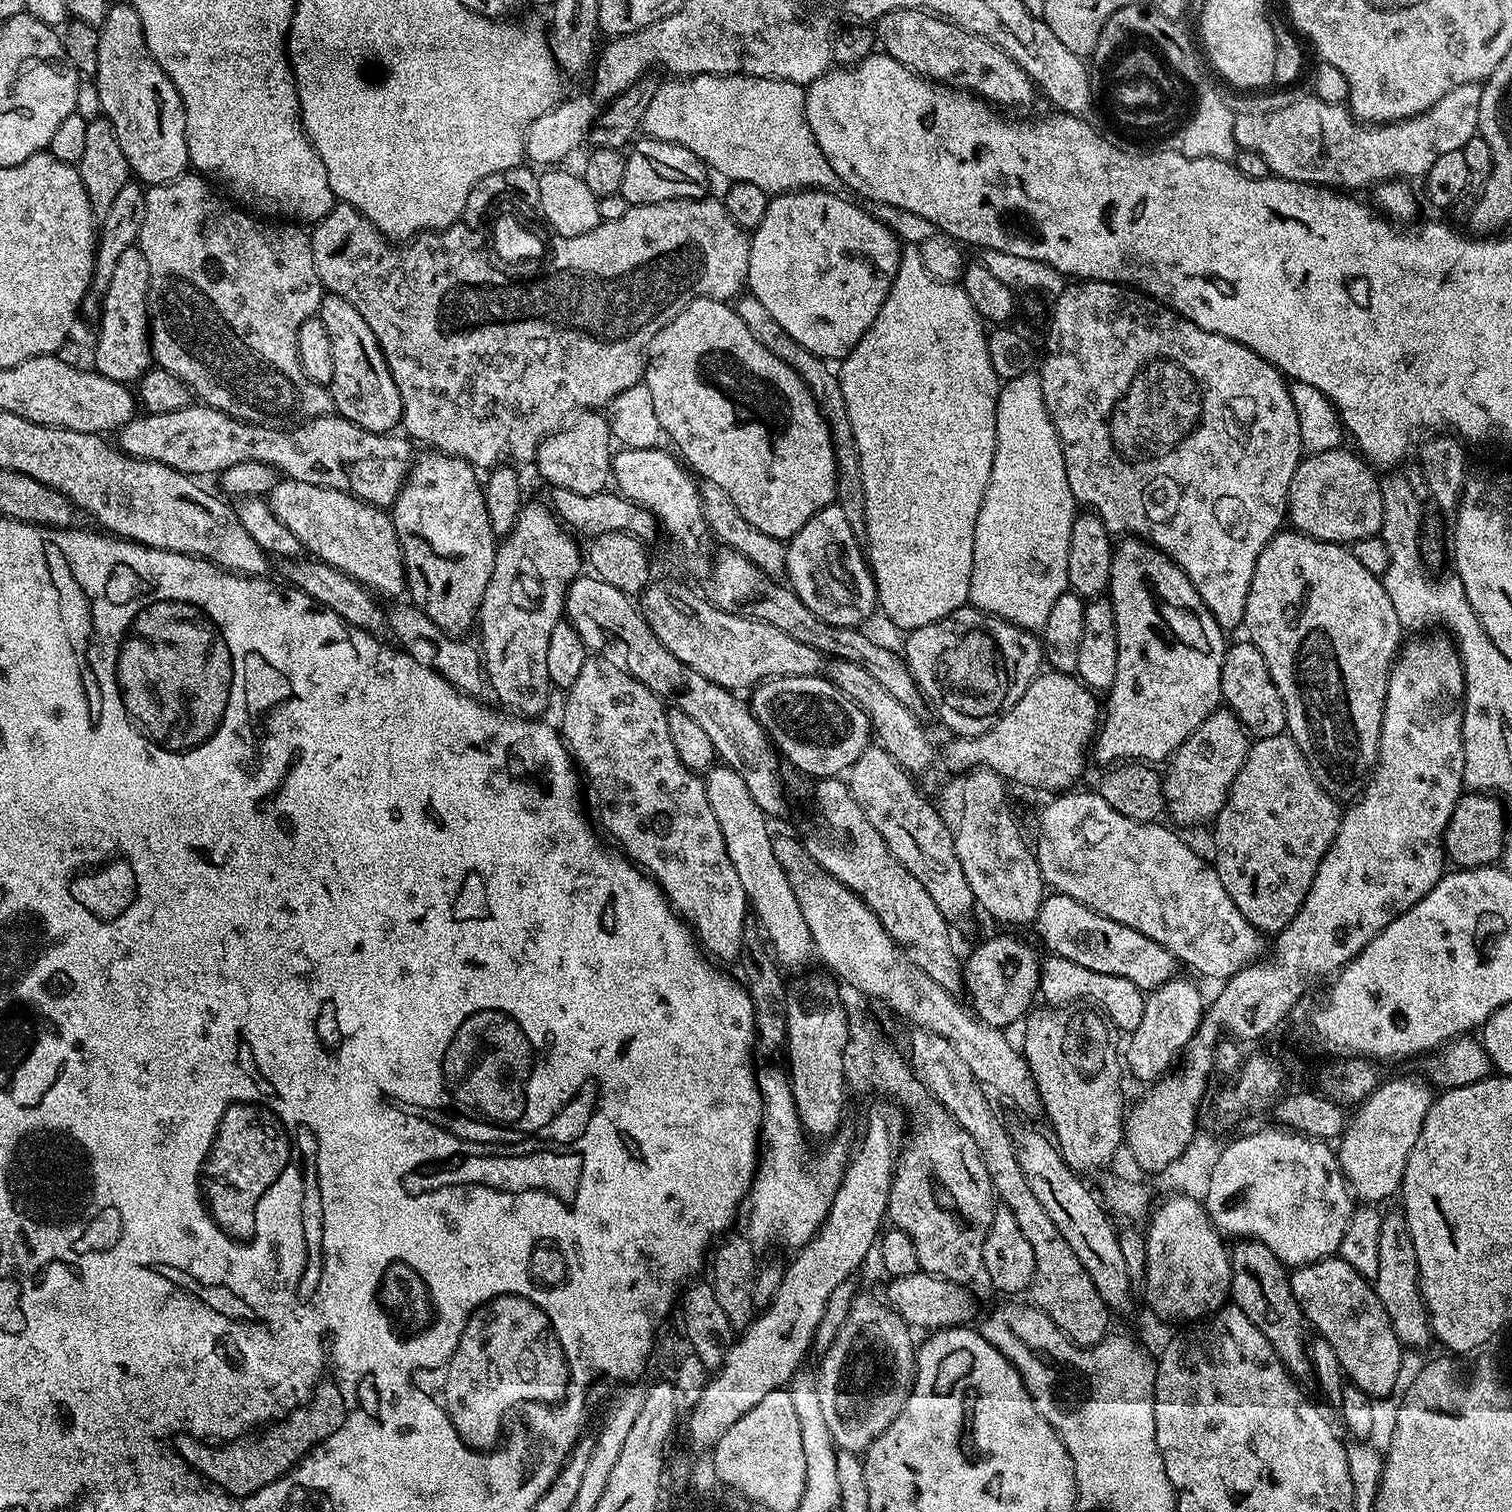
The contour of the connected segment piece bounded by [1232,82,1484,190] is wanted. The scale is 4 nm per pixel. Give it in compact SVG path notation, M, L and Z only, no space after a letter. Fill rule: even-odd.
M1466 82L1462 86L1454 86L1450 94L1442 94L1430 110L1408 120L1394 120L1391 124L1374 124L1361 122L1352 115L1344 104L1322 102L1315 94L1308 94L1305 100L1292 100L1281 108L1272 108L1269 112L1248 112L1237 115L1232 127L1232 137L1236 139L1237 149L1254 150L1254 154L1262 154L1266 158L1269 173L1282 180L1293 180L1313 186L1327 186L1337 190L1364 188L1375 186L1381 182L1399 180L1401 178L1422 178L1442 158L1442 154L1459 152L1470 142L1470 138L1478 135L1480 123L1478 110L1482 106L1483 83Z

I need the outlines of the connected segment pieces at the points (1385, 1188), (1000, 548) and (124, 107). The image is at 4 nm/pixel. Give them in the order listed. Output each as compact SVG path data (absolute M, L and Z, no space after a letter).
M1420 1080L1377 1083L1371 1096L1363 1100L1353 1116L1351 1113L1344 1125L1344 1133L1338 1138L1335 1153L1344 1178L1353 1197L1365 1205L1379 1205L1379 1200L1388 1200L1401 1191L1410 1150L1414 1150L1414 1142L1418 1140L1422 1122L1426 1120L1434 1099L1433 1089Z
M1035 371L1018 374L1018 378L1001 383L998 410L996 411L996 449L994 462L990 470L990 482L986 486L986 494L982 498L982 506L978 510L978 522L974 526L974 566L970 574L970 594L968 599L971 607L981 608L993 616L1001 616L1004 620L1015 624L1017 628L1027 628L1029 632L1039 633L1046 626L1046 618L1054 602L1060 595L1069 591L1068 571L1066 562L1070 554L1070 526L1074 526L1074 518L1078 515L1078 505L1070 490L1070 482L1066 478L1066 462L1060 439L1056 433L1054 422L1046 410L1046 402L1042 398L1042 382Z
M113 3L109 7L108 13L104 21L98 25L100 29L100 37L98 38L98 70L94 77L96 83L96 96L100 99L100 108L103 119L109 120L114 126L114 134L118 134L118 146L122 146L122 154L126 154L126 162L129 169L134 173L135 179L141 185L151 186L154 184L165 184L171 180L176 180L179 176L185 175L189 171L190 161L188 158L188 147L186 146L186 118L184 117L184 103L178 94L178 90L174 86L174 82L170 82L170 78L166 74L166 70L162 70L162 66L158 66L156 59L150 54L150 50L146 46L146 38L142 30L142 18L138 18L138 10L132 8L131 3L124 4Z

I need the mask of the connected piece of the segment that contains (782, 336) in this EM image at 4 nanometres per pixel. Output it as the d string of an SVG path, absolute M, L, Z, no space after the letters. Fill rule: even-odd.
M751 294L741 295L735 303L736 312L746 323L746 328L750 334L762 343L762 346L770 350L775 357L781 358L807 383L808 389L811 390L812 396L816 399L816 404L824 416L824 420L831 430L831 440L835 452L836 466L836 499L842 514L846 517L846 522L853 531L855 540L860 545L865 545L868 541L866 534L865 522L865 490L862 488L862 478L860 476L861 466L858 458L857 443L854 442L854 432L850 427L849 414L846 412L845 398L842 397L842 390L839 375L832 369L831 365L821 359L820 356L814 355L804 346L799 346L790 334L783 330L782 326L775 322L771 317L766 306L759 302L756 296ZM739 301L739 302L738 302Z

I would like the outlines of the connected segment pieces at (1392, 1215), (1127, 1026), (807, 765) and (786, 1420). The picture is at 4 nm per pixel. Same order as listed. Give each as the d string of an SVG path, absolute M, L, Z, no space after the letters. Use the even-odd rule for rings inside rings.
M1385 1211L1382 1230L1378 1234L1378 1274L1374 1287L1401 1345L1424 1348L1433 1339L1432 1327L1428 1325L1428 1311L1420 1293L1418 1254L1414 1254L1414 1238L1410 1238L1410 1226L1403 1211Z
M1055 954L1043 957L1038 992L1041 997L1044 995L1043 1003L1048 1006L1072 1006L1077 1002L1091 1002L1117 1029L1120 1027L1124 1034L1131 1034L1138 1022L1142 1022L1146 996L1138 986L1134 986L1134 982L1130 982L1130 978L1098 974L1094 970L1086 970L1086 966L1078 966L1078 962L1070 962Z
M781 676L757 684L751 693L752 715L764 727L779 755L798 771L811 778L836 778L847 773L869 747L870 725L864 718L844 720L845 705L838 699L836 689L812 688L812 683L811 676Z
M787 1387L770 1390L754 1410L746 1410L730 1430L726 1430L723 1443L716 1454L720 1464L720 1476L728 1484L736 1484L765 1504L776 1500L802 1502L802 1490L806 1486L806 1458L802 1458L802 1434L798 1430L798 1418L794 1414L794 1402Z

